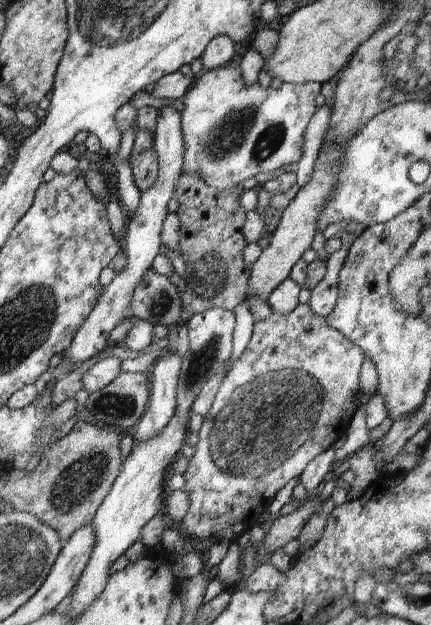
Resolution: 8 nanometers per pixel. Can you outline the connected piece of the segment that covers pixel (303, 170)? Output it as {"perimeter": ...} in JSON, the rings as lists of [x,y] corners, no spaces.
{"perimeter":[[[326,93],[325,97],[327,102],[314,112],[303,135],[302,155],[298,160],[298,170],[296,172],[296,184],[300,188],[309,180],[313,172],[318,152],[329,128],[332,98],[331,94],[327,95]]]}

